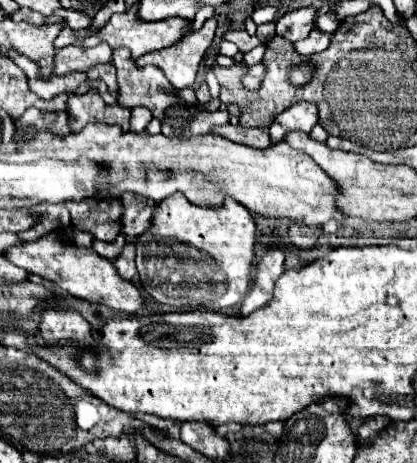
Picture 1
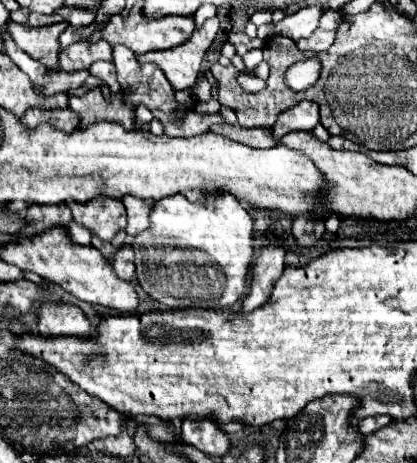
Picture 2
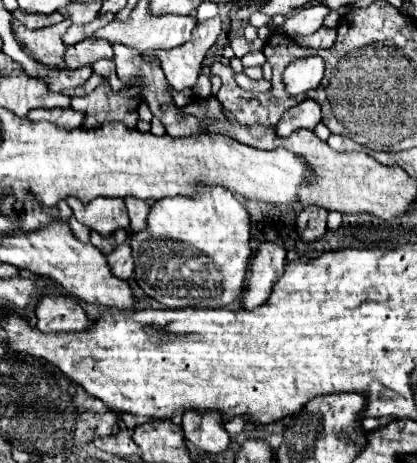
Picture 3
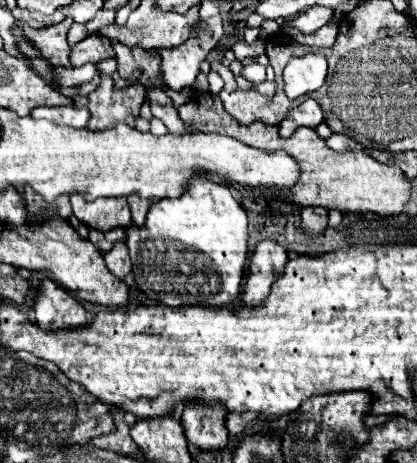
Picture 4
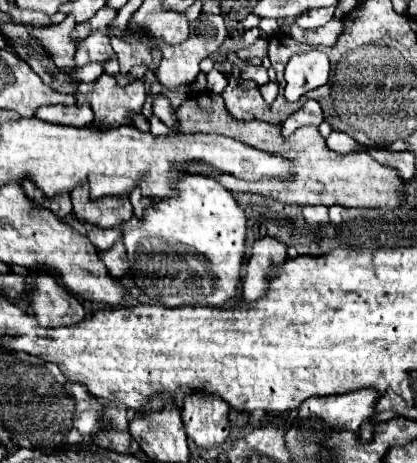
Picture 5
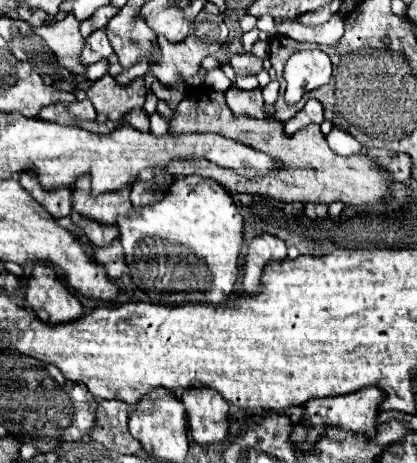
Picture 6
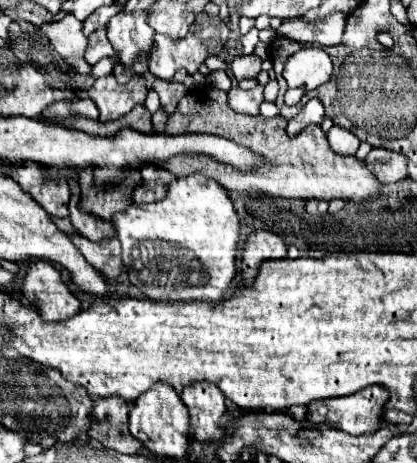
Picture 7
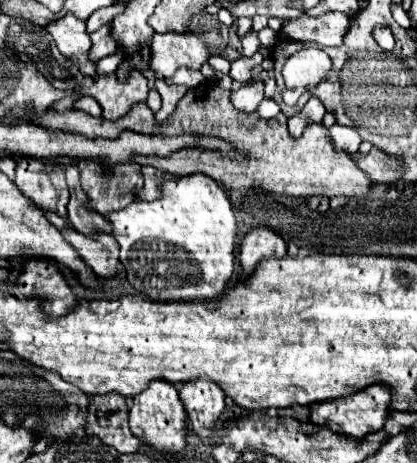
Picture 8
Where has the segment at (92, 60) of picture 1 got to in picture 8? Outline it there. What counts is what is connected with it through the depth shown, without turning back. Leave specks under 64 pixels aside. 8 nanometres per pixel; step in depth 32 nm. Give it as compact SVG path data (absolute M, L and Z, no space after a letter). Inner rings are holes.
M102 26L98 28L96 32L90 34L90 40L92 40L92 46L90 46L90 52L88 52L88 58L96 64L100 58L104 56L110 56L116 52L116 42L112 40L110 36L110 26Z

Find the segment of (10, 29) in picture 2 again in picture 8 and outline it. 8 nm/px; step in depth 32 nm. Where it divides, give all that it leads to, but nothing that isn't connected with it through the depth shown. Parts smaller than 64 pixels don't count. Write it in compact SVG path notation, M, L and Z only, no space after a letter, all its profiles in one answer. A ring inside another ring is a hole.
M66 14L62 20L56 20L48 26L44 26L44 30L56 40L56 48L60 50L62 56L76 62L76 66L82 74L92 76L92 72L96 70L96 64L92 64L88 60L90 36L86 34L84 20L78 20L76 16Z

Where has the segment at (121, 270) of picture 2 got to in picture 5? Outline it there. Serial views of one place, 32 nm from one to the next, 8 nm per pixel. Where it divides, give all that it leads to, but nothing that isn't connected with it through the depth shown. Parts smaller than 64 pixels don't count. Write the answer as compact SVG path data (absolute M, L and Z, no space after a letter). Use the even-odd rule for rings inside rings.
M116 242L110 250L100 252L100 258L104 260L104 264L108 264L106 268L114 278L124 278L128 274L130 264L128 264L128 254L122 242Z

